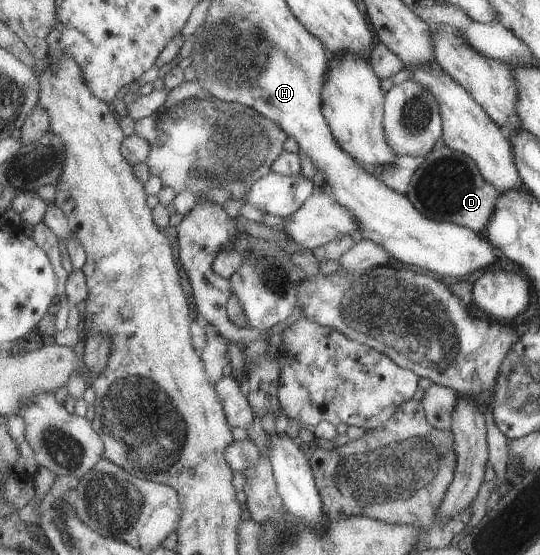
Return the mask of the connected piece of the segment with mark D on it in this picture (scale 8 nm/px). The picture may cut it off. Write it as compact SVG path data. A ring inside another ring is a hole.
M443 144L429 152L424 162L412 173L406 195L412 200L412 204L417 208L417 211L429 219L454 223L472 229L474 232L483 232L489 221L491 221L493 213L495 213L500 192L497 187L484 178L473 158Z

